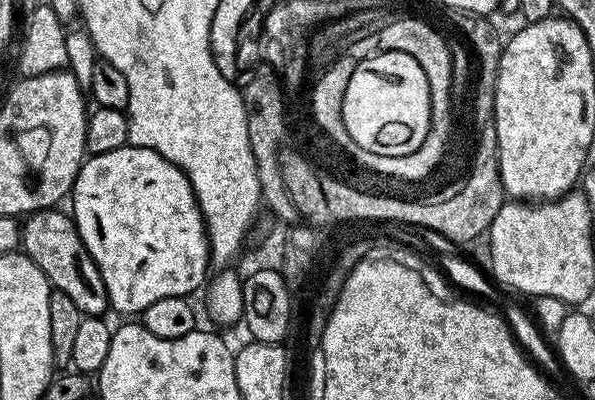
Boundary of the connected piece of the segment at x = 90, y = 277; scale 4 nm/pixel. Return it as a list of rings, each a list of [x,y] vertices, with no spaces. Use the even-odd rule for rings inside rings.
[[[57,207],[44,208],[40,212],[31,212],[21,225],[21,251],[26,253],[36,266],[50,279],[51,289],[68,294],[76,306],[80,306],[83,317],[102,316],[110,308],[108,290],[104,286],[104,278],[78,233],[73,215],[66,216]]]

